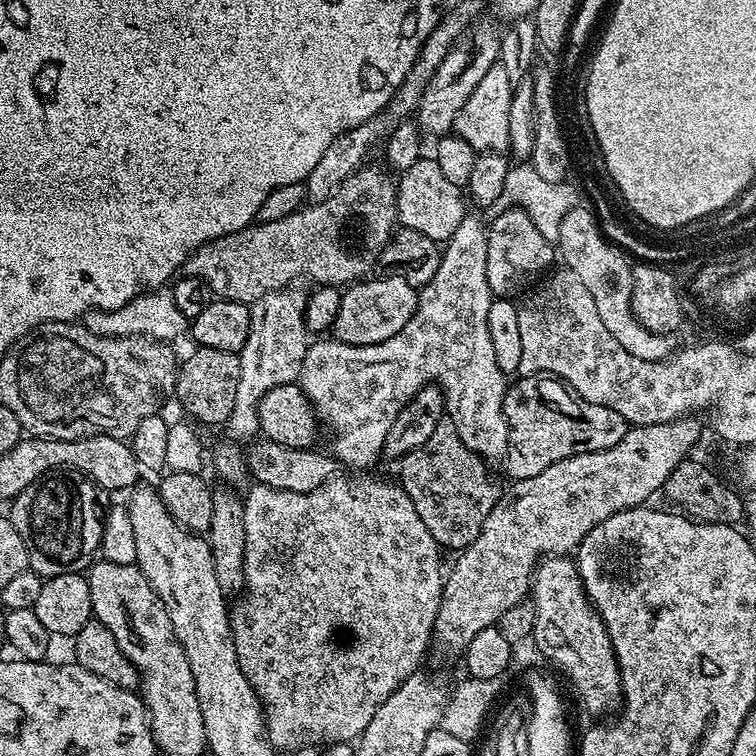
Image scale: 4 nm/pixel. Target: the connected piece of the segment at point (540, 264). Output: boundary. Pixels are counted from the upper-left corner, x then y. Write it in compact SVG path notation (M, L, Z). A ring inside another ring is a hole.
M510 208L493 219L488 228L486 252L486 278L493 297L512 298L515 292L523 293L533 281L543 277L553 267L552 252L554 256L553 245L539 233L530 214L522 208Z

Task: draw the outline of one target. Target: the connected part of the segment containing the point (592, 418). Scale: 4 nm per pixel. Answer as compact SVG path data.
M537 374L534 376L520 376L517 379L517 384L509 383L504 393L504 417L508 423L508 451L506 453L506 461L508 460L508 472L512 475L513 481L533 478L536 474L542 474L542 470L552 466L556 462L561 462L562 459L577 456L578 454L586 454L587 452L597 452L598 450L610 450L614 446L618 446L618 442L624 440L624 435L628 433L629 423L624 420L622 415L617 411L608 409L606 406L595 405L594 402L588 402L580 398L580 396L573 394L570 391L568 384L558 379L557 376L550 376L547 374Z

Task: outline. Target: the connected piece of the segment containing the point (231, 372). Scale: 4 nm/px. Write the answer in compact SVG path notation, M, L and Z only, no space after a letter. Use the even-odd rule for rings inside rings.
M199 346L193 347L193 349L185 360L183 357L176 373L175 399L180 399L181 406L202 423L227 425L230 414L234 410L234 397L238 394L238 378L242 378L239 355L230 350L214 350Z

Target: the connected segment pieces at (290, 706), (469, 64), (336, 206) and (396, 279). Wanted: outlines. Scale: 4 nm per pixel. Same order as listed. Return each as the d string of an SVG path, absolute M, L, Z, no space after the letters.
M340 476L340 477L338 477L338 478L337 478L337 480L332 480L332 478L328 478L328 479L325 479L325 482L324 482L324 484L323 484L323 485L322 485L322 486L318 486L318 487L317 487L317 488L315 488L315 489L314 489L314 490L310 490L310 491L309 491L309 492L291 492L291 491L290 491L290 490L278 490L278 489L277 489L277 488L271 488L271 487L270 487L270 486L266 486L266 485L265 485L265 484L256 484L256 485L255 485L255 486L252 486L252 489L250 489L250 490L249 490L249 492L248 492L248 496L247 496L247 495L245 495L245 496L244 496L244 497L243 497L243 503L244 503L244 512L245 512L245 556L244 556L244 570L245 570L245 584L244 584L244 587L245 587L245 589L246 589L246 595L247 595L247 594L248 594L248 597L246 597L246 598L245 598L245 600L244 600L244 604L240 604L240 605L238 605L238 606L237 606L237 608L236 608L236 605L235 605L235 608L234 608L234 615L233 615L233 616L232 616L232 617L231 617L231 620L230 620L230 621L231 621L231 627L232 627L232 642L233 642L233 645L234 645L234 647L235 647L235 650L236 650L236 659L237 659L237 660L239 660L239 662L240 662L240 669L241 669L241 670L242 670L242 674L243 674L243 675L244 675L244 676L245 676L245 677L246 677L246 679L248 679L248 681L249 681L249 682L250 682L250 686L251 686L251 687L252 687L252 688L253 688L253 689L254 689L254 690L255 690L255 692L256 692L256 697L257 697L257 699L259 699L259 700L260 700L260 706L261 706L261 708L262 708L262 709L263 709L263 711L264 711L264 726L265 726L265 729L266 729L266 735L267 735L267 738L268 738L268 742L269 742L269 744L271 744L271 745L272 745L272 747L273 747L273 749L276 749L276 750L279 750L279 751L280 751L280 748L281 748L281 750L282 750L282 751L284 751L284 752L292 752L292 751L294 751L294 750L295 750L295 748L300 748L300 747L302 747L302 746L303 746L303 744L320 744L320 743L321 743L321 744L320 744L320 745L323 745L323 744L324 744L324 743L325 743L325 742L352 742L352 741L355 741L355 740L356 740L356 739L357 739L357 738L359 738L359 737L360 737L360 736L361 736L361 735L362 735L362 734L363 734L363 732L364 732L364 731L365 731L365 730L366 730L366 726L370 726L370 718L374 718L374 714L375 714L375 713L376 713L376 711L377 711L377 710L378 710L378 706L382 706L382 705L383 705L383 704L384 704L384 703L385 703L385 702L386 702L386 698L390 698L390 694L394 694L394 690L398 690L398 686L399 686L399 685L400 685L400 684L401 684L401 683L402 683L402 681L403 681L403 680L405 680L405 679L406 679L406 678L407 678L407 676L411 676L411 675L412 675L412 673L413 673L413 672L415 672L415 671L417 671L417 669L419 669L419 668L420 668L420 667L421 667L421 664L420 664L420 659L422 659L422 658L423 658L423 656L424 656L424 651L426 651L426 650L427 650L427 648L428 648L428 644L429 644L429 648L430 648L430 641L431 641L431 640L432 640L432 639L433 639L433 635L432 635L432 627L433 627L433 626L434 626L434 622L435 622L435 615L436 615L436 614L437 614L437 612L438 612L438 608L439 608L439 604L440 604L440 600L441 600L441 596L442 596L442 594L443 594L443 588L444 588L444 582L445 582L445 577L446 577L446 576L445 576L445 573L444 573L444 572L443 572L443 571L442 571L442 572L441 572L441 573L440 573L440 555L442 555L442 552L441 552L441 549L440 549L440 548L439 548L439 547L438 547L438 545L437 545L437 542L436 542L436 540L435 540L435 539L434 539L434 537L432 537L432 535L431 535L431 534L430 534L430 530L426 530L426 525L424 525L424 524L423 524L423 523L422 523L422 518L418 518L418 510L414 510L414 502L410 502L410 498L409 498L409 497L408 497L408 496L407 496L407 494L405 494L405 492L404 492L404 489L403 489L403 488L401 488L401 487L400 487L400 485L399 485L399 483L396 483L396 482L392 482L392 484L387 484L387 482L386 482L386 481L384 481L384 480L347 480L347 478L346 478L346 477L344 477L344 476Z
M499 31L480 32L477 36L471 36L461 39L459 44L453 46L452 52L446 54L446 58L442 58L442 66L434 70L434 78L430 78L430 86L426 86L426 94L422 94L418 109L418 125L425 137L439 138L453 131L458 110L466 106L466 98L470 98L474 86L482 82L486 70L490 70L490 66L494 66L500 59Z
M361 166L352 175L340 183L332 195L328 196L321 204L309 203L299 208L290 218L278 218L278 222L266 222L261 224L253 222L247 228L220 236L216 240L206 242L196 249L182 268L189 276L202 278L210 286L213 297L221 300L233 300L236 304L255 305L266 294L276 292L280 288L286 288L300 282L303 276L309 276L320 286L348 286L361 278L367 277L368 272L374 268L374 256L368 252L356 253L352 244L348 241L348 223L360 212L360 204L372 200L372 208L376 212L384 212L390 222L396 220L396 185L391 171L380 168L367 168Z
M388 274L385 277L385 280L361 279L359 282L353 283L341 295L338 314L330 329L331 339L340 340L343 344L377 344L386 342L386 338L394 338L394 334L398 334L398 330L402 330L402 326L406 326L406 322L410 322L410 318L416 313L418 307L417 289L411 288L399 276Z

